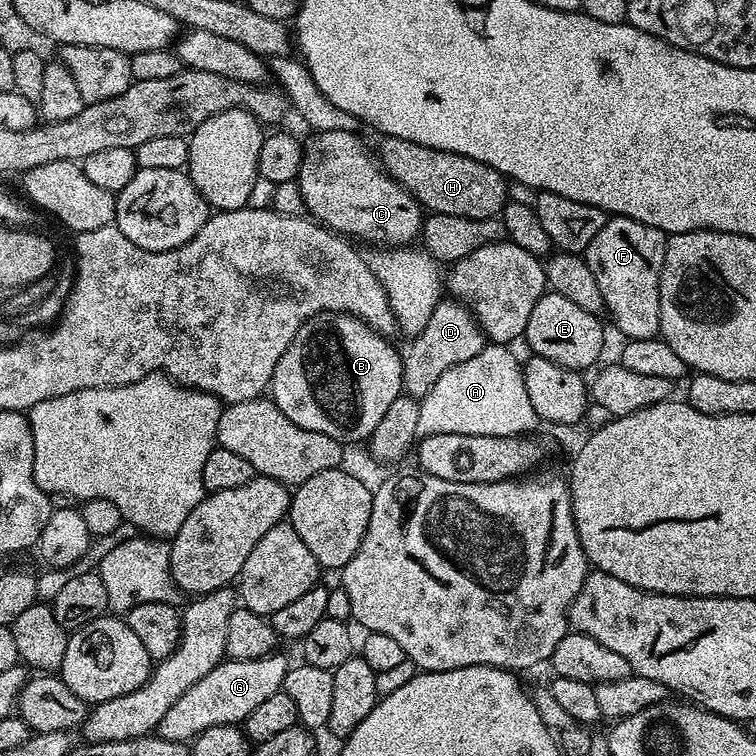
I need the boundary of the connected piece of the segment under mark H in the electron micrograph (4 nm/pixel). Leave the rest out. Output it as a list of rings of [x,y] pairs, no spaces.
[[[384,136],[381,141],[380,152],[378,148],[378,159],[384,165],[384,171],[393,176],[419,202],[421,208],[429,213],[454,214],[458,218],[490,218],[491,216],[499,217],[504,211],[504,206],[509,201],[509,181],[498,170],[474,158],[466,158],[462,154],[454,154],[446,150],[434,150],[430,146],[422,146],[406,138]]]

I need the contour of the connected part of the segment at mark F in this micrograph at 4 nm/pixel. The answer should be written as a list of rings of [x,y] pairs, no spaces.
[[[612,216],[602,230],[594,234],[594,242],[590,242],[588,249],[582,253],[584,261],[590,266],[590,274],[594,274],[594,279],[598,281],[598,290],[602,290],[607,315],[612,315],[621,337],[637,340],[660,336],[660,275],[667,245],[668,236],[662,230],[634,222],[625,216]]]

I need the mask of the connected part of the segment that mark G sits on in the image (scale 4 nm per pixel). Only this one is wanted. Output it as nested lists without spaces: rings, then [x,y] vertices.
[[[277,650],[269,656],[249,660],[221,660],[210,674],[206,674],[206,678],[198,678],[198,682],[194,682],[194,686],[190,686],[190,690],[186,690],[170,710],[166,710],[158,735],[163,740],[183,744],[195,740],[202,730],[210,730],[210,726],[243,725],[255,707],[265,698],[270,698],[270,694],[283,689],[290,660],[282,652]]]

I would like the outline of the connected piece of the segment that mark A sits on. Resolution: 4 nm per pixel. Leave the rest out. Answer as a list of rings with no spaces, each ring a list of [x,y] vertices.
[[[489,343],[480,353],[475,354],[474,358],[469,361],[462,362],[460,365],[454,366],[452,369],[446,370],[438,382],[434,382],[434,386],[430,391],[424,395],[419,401],[420,413],[418,414],[418,433],[420,436],[429,436],[430,434],[482,434],[483,436],[522,436],[525,434],[535,433],[536,427],[542,424],[541,418],[538,414],[534,414],[534,406],[530,406],[530,398],[526,395],[526,382],[524,381],[524,369],[521,361],[516,361],[516,356],[512,353],[511,347],[503,344]]]

